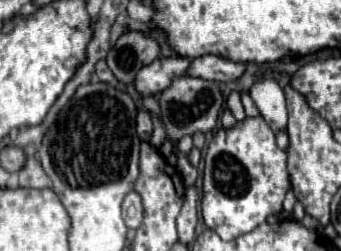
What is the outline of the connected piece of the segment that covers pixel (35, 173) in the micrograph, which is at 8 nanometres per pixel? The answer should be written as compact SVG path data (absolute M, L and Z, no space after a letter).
M29 157L23 169L19 171L19 187L31 187L31 189L45 189L51 187L51 179L43 171L37 157Z

